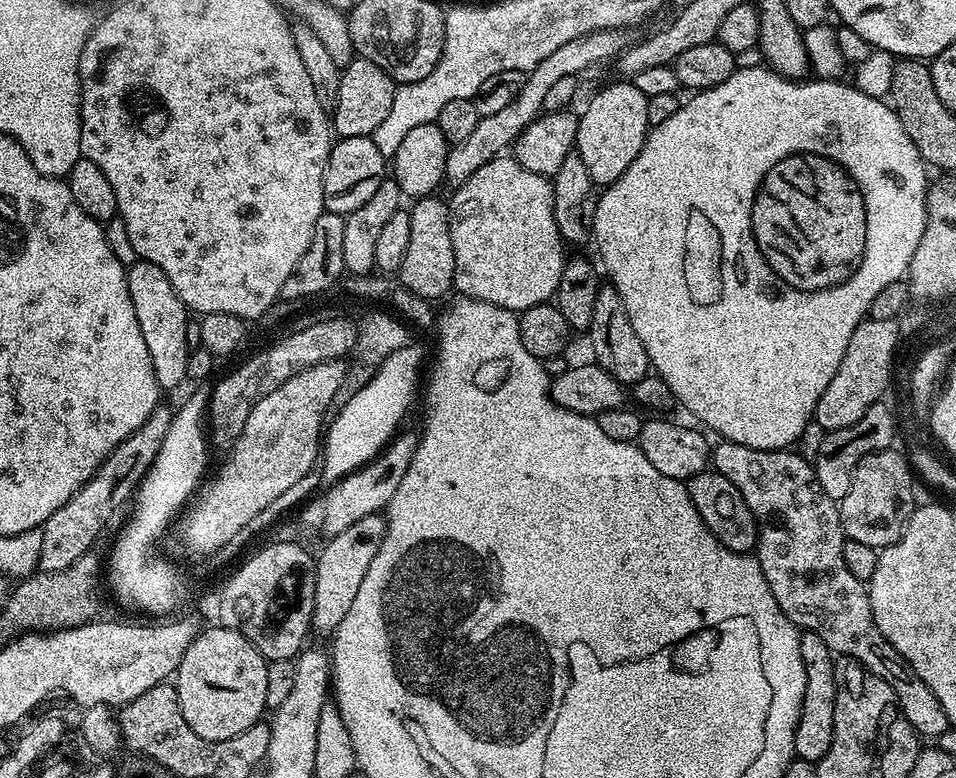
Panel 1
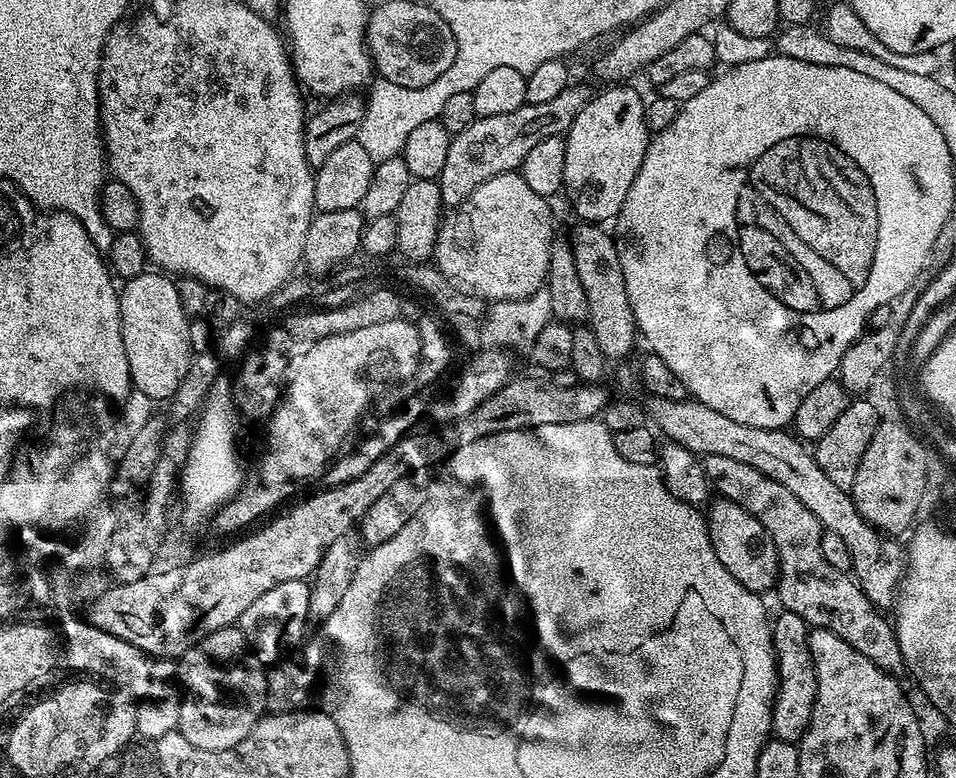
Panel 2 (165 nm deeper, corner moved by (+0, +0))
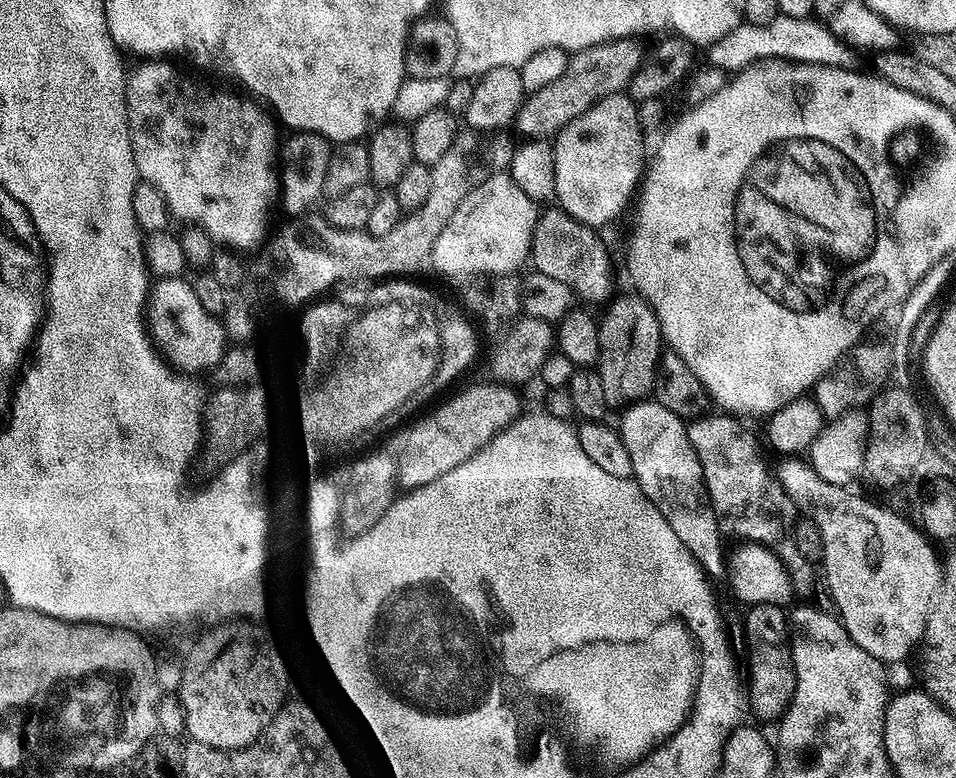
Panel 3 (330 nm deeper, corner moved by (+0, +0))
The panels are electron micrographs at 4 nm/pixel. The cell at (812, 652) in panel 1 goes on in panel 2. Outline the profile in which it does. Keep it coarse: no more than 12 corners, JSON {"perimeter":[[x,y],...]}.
{"perimeter":[[772,620],[772,736],[796,744],[818,678],[807,622]]}

